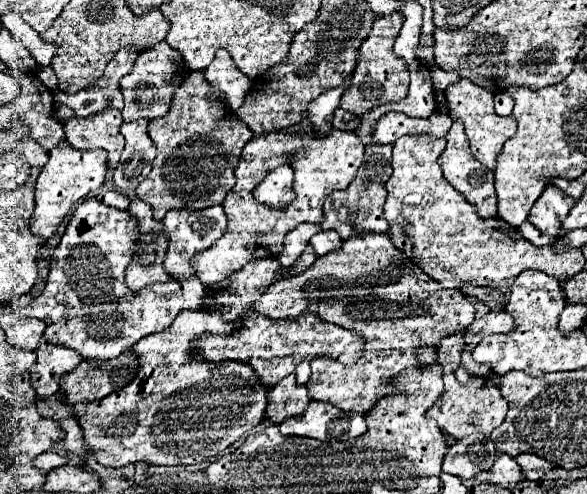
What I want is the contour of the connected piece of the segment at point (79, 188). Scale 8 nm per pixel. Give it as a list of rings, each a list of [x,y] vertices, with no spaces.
[[[62,141],[58,147],[54,147],[50,153],[48,163],[42,167],[36,185],[34,185],[34,193],[36,193],[36,209],[34,215],[30,219],[30,231],[34,235],[38,235],[40,239],[50,239],[62,219],[66,217],[66,213],[90,191],[98,189],[104,185],[106,179],[106,171],[108,171],[108,163],[106,157],[108,153],[104,149],[90,149],[90,151],[80,151],[70,147],[66,141]]]

